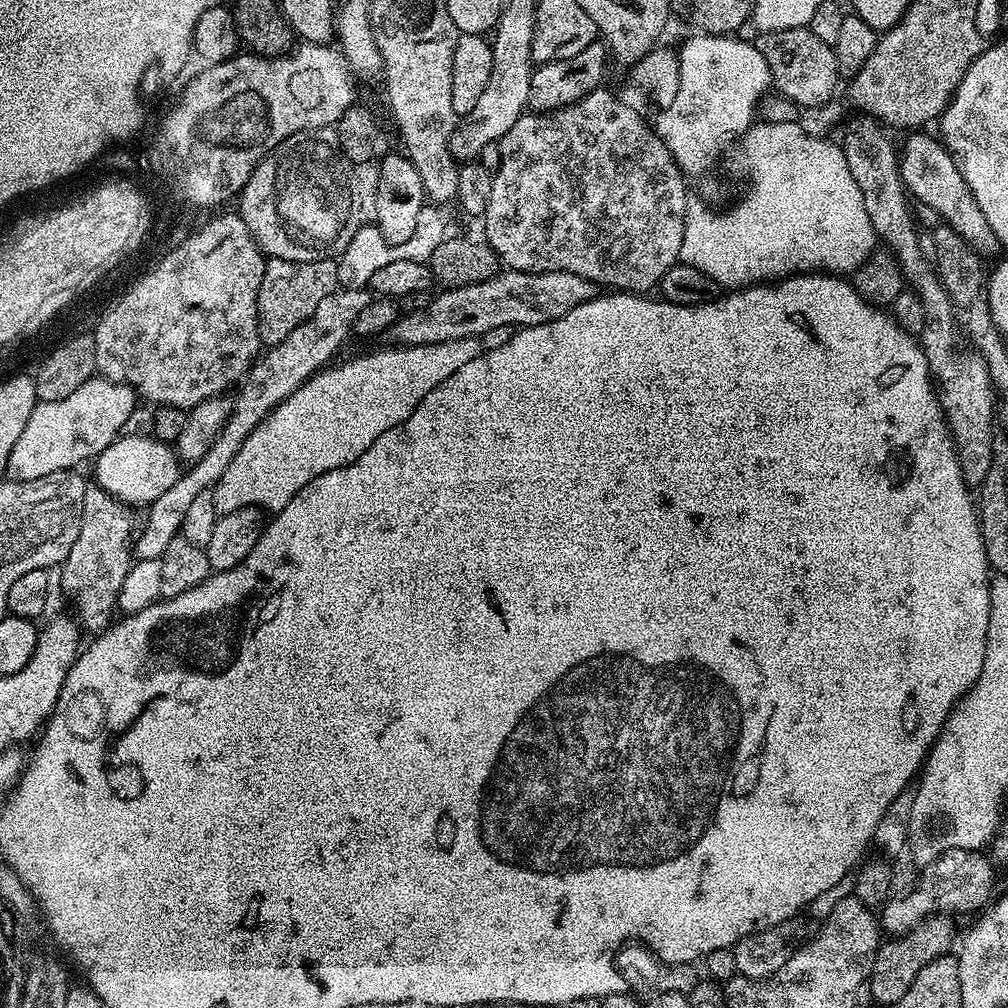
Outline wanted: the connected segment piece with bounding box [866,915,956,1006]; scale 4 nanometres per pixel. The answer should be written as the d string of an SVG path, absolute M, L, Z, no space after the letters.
M951 915L928 916L904 935L885 939L874 958L872 974L866 985L867 995L869 992L878 1003L884 1006L891 1006L894 1002L898 1002L902 994L906 994L906 990L914 986L914 978L918 978L918 974L926 970L930 962L953 951L952 939L956 936L956 928L952 925L952 920Z

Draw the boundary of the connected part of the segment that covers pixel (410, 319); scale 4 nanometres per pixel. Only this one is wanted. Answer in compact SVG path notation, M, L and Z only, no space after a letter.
M501 270L494 278L486 282L474 282L474 286L461 288L445 288L437 291L426 310L414 310L401 315L390 333L397 345L422 346L438 342L454 342L455 340L471 340L482 338L486 330L495 330L498 326L514 326L517 330L538 326L542 322L554 322L554 318L562 318L566 310L574 310L574 306L582 306L582 302L590 302L601 295L601 285L593 280L582 278L578 274L570 274L566 270L550 270L549 272L513 272Z

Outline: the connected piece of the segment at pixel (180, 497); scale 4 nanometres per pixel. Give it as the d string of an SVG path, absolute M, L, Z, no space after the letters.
M359 286L350 288L337 288L330 298L322 298L314 314L298 330L290 330L282 342L271 345L248 369L243 380L239 381L240 393L232 400L232 412L228 415L228 421L222 426L214 446L206 450L206 454L200 460L191 465L192 468L185 471L170 486L170 490L164 491L160 497L154 498L152 504L147 505L148 517L144 520L144 529L139 529L134 540L134 556L137 561L159 561L160 556L170 546L175 536L180 535L182 518L186 518L186 509L194 502L194 497L206 488L212 488L226 474L226 466L234 462L234 454L242 450L242 442L246 442L248 435L266 419L294 390L301 388L311 376L316 375L321 368L329 365L332 355L344 344L344 339L350 336L354 326L354 318L358 318L359 312L374 299L371 291L363 292Z

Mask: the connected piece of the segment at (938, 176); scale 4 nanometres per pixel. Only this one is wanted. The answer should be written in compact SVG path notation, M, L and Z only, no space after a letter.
M918 130L909 133L909 136L900 150L899 164L900 174L906 192L934 210L943 223L958 234L962 235L964 241L982 258L989 258L1001 253L1000 243L997 235L987 222L986 216L982 213L981 206L974 198L973 191L966 185L966 180L962 178L957 164L952 155L937 137L930 137L925 131Z

